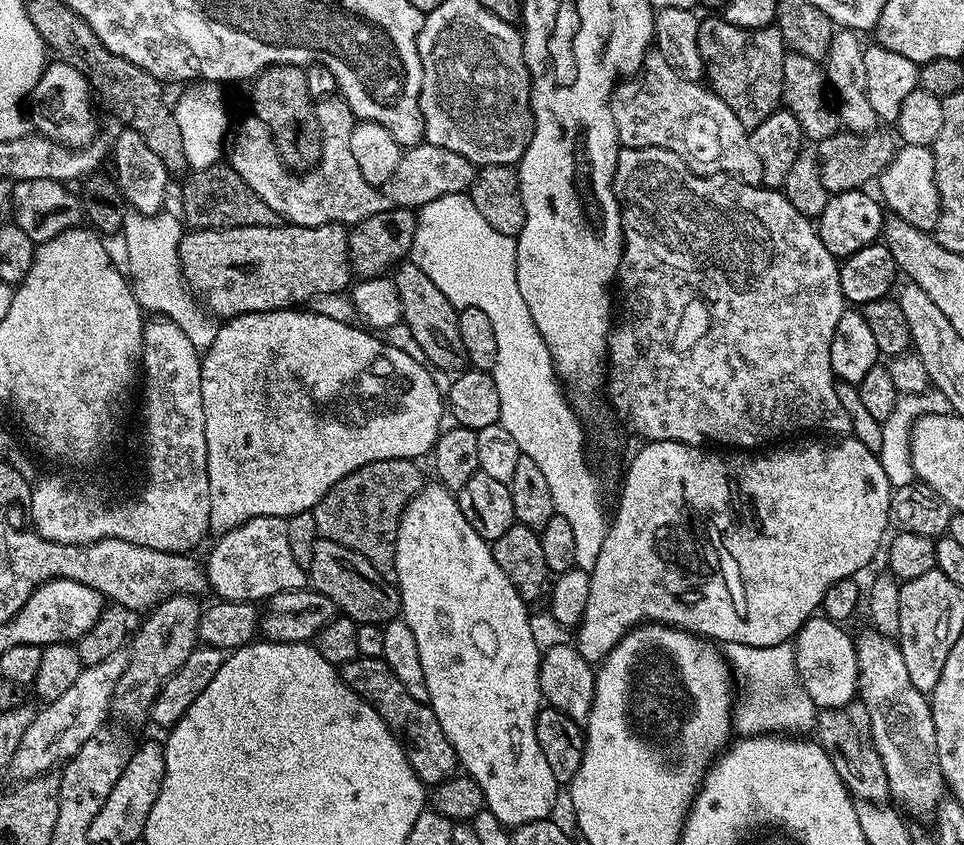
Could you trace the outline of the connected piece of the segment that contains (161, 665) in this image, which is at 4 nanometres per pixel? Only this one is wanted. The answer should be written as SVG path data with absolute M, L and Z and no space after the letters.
M168 596L145 615L148 617L141 622L137 632L135 629L131 637L130 647L126 652L126 670L113 690L113 717L117 716L124 724L140 724L149 719L152 703L156 700L160 688L168 681L168 677L180 669L182 662L190 658L190 654L198 646L202 611L200 602L195 596Z

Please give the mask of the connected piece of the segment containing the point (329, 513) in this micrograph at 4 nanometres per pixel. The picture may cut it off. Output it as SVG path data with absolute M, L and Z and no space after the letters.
M390 458L370 462L334 482L330 490L312 507L317 537L338 542L366 558L385 578L396 575L396 539L406 506L426 483L416 460Z

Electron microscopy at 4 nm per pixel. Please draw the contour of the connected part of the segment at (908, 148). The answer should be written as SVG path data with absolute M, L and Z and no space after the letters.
M901 143L886 170L882 170L878 177L879 184L879 199L895 219L905 220L910 226L923 232L935 233L942 209L936 185L936 159L931 147Z

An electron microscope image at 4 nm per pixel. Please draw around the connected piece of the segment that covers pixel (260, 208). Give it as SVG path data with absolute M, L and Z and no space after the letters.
M221 162L191 173L192 177L184 184L184 197L180 200L182 220L189 229L197 228L241 228L242 226L273 226L278 217L266 202L262 202L242 178L233 170L231 164Z

